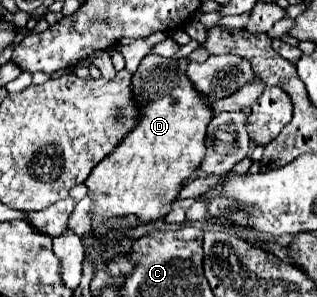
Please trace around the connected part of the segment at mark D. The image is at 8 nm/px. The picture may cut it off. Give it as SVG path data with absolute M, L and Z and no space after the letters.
M148 54L132 74L132 96L138 104L138 120L122 142L86 178L88 196L94 200L92 228L96 236L118 236L120 232L104 226L106 218L136 214L148 224L160 220L180 186L190 178L206 154L206 126L214 118L212 104L202 98L176 58Z

